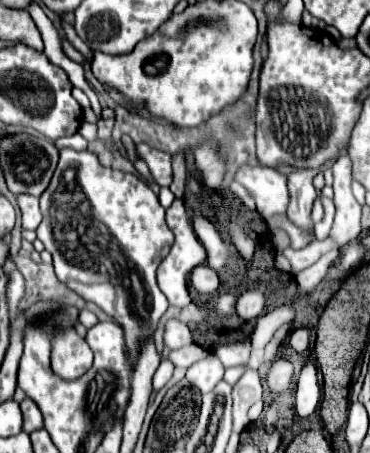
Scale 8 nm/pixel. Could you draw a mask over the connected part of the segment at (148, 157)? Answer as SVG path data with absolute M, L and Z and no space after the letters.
M137 144L137 154L143 158L155 182L160 187L171 184L171 156L147 144Z

